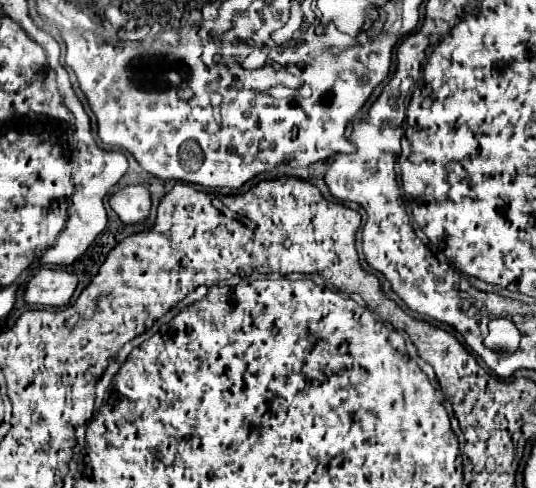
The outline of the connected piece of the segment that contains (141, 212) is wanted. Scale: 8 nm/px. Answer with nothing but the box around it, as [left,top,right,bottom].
[109,184,151,224]

